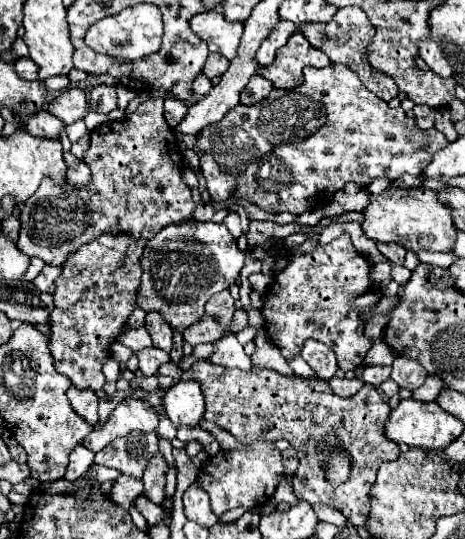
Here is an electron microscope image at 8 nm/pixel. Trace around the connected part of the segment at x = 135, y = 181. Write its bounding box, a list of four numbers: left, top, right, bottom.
[17,97,195,265]

